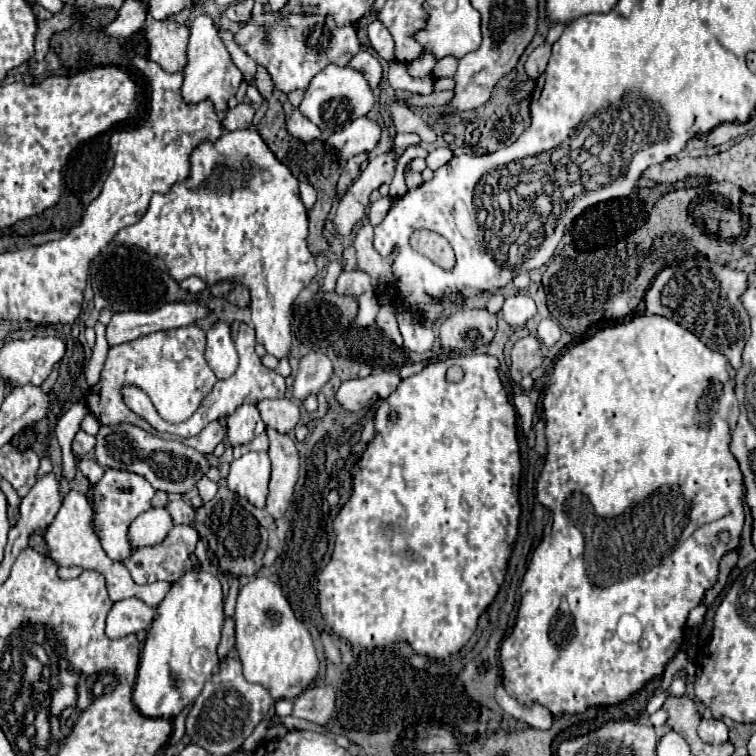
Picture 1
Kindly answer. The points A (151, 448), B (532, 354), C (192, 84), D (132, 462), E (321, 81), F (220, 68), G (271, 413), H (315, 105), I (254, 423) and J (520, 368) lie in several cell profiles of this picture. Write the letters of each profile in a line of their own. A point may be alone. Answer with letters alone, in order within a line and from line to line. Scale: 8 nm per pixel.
A D
B J
C F
E H
G
I

